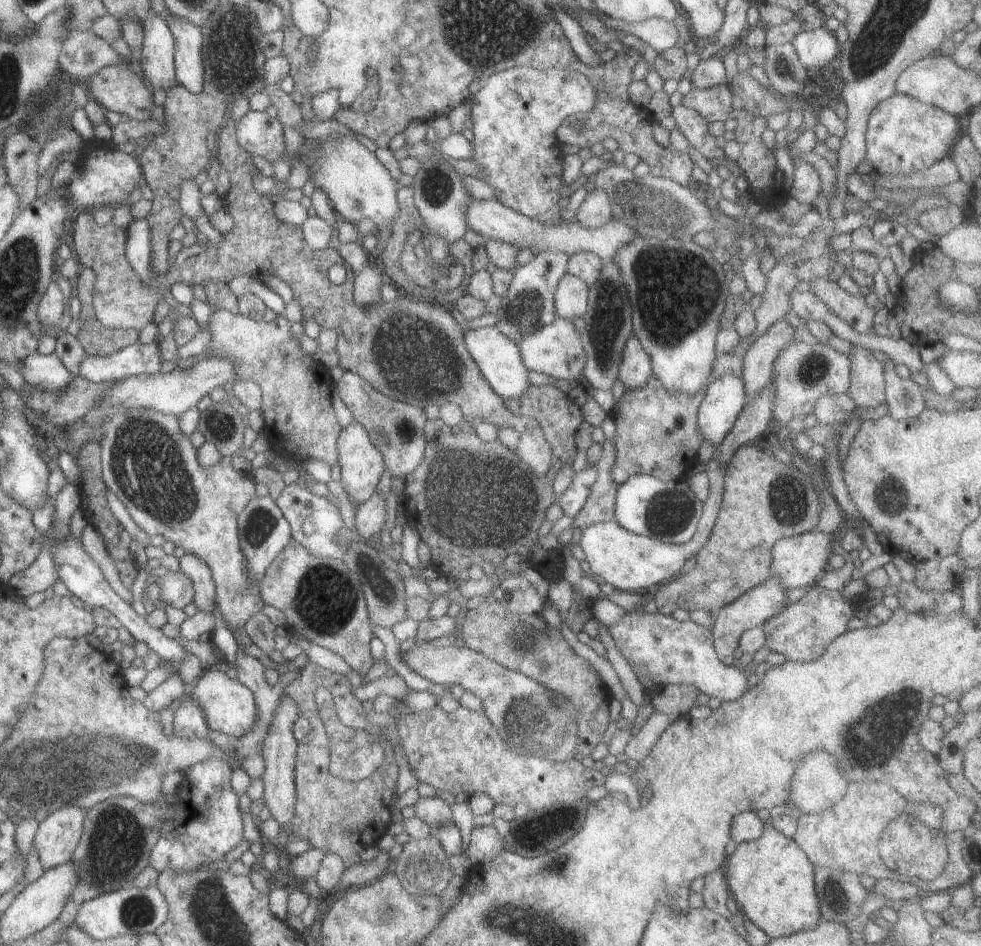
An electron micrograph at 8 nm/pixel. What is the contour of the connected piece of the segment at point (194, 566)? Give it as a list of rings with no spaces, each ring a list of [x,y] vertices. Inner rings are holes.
[[[185,553],[179,557],[179,571],[187,575],[192,586],[192,602],[197,611],[211,613],[215,606],[214,584],[211,578],[211,572],[193,554]]]

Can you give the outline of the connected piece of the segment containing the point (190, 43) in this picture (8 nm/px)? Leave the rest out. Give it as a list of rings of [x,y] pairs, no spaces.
[[[166,16],[166,24],[174,40],[173,66],[175,81],[191,94],[199,94],[203,88],[203,66],[201,62],[200,28],[187,20]]]

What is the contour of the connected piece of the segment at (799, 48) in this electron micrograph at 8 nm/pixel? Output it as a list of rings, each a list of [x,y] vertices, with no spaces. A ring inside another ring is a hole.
[[[823,26],[795,34],[788,44],[810,74],[827,69],[839,50],[839,43]]]

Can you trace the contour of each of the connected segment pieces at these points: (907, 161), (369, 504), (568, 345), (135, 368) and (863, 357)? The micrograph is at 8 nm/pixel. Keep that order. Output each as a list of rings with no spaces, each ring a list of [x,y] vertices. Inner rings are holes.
[[[894,93],[880,101],[866,119],[864,160],[873,171],[891,175],[927,169],[948,156],[963,130],[960,118],[909,96]]]
[[[373,493],[354,509],[353,524],[357,540],[367,540],[380,532],[383,522],[385,522],[385,499],[381,494]]]
[[[555,317],[553,322],[539,326],[537,330],[529,332],[527,336],[518,338],[515,342],[521,356],[523,366],[528,371],[544,374],[555,380],[565,380],[571,385],[578,384],[579,375],[585,362],[580,333],[570,320]]]
[[[137,341],[108,355],[83,355],[77,375],[95,384],[115,383],[117,380],[139,373],[159,373],[160,366],[161,358],[159,358],[157,341],[149,344],[141,344]]]
[[[851,345],[847,358],[849,359],[849,388],[844,392],[854,402],[855,407],[873,409],[884,402],[884,380],[882,362],[876,360],[870,351]]]

